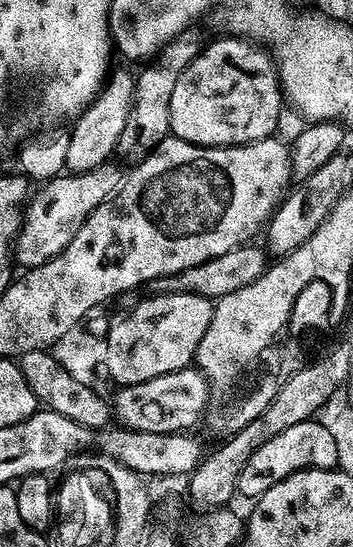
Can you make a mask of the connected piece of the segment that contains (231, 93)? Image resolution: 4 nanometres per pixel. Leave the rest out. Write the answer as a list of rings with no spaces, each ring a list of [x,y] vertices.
[[[225,34],[222,40],[217,40],[214,44],[206,43],[197,57],[179,74],[179,82],[175,82],[175,91],[171,93],[171,132],[192,144],[247,144],[250,140],[265,140],[278,131],[276,128],[281,120],[281,104],[283,105],[283,89],[272,55],[252,39],[242,38],[237,34]]]

